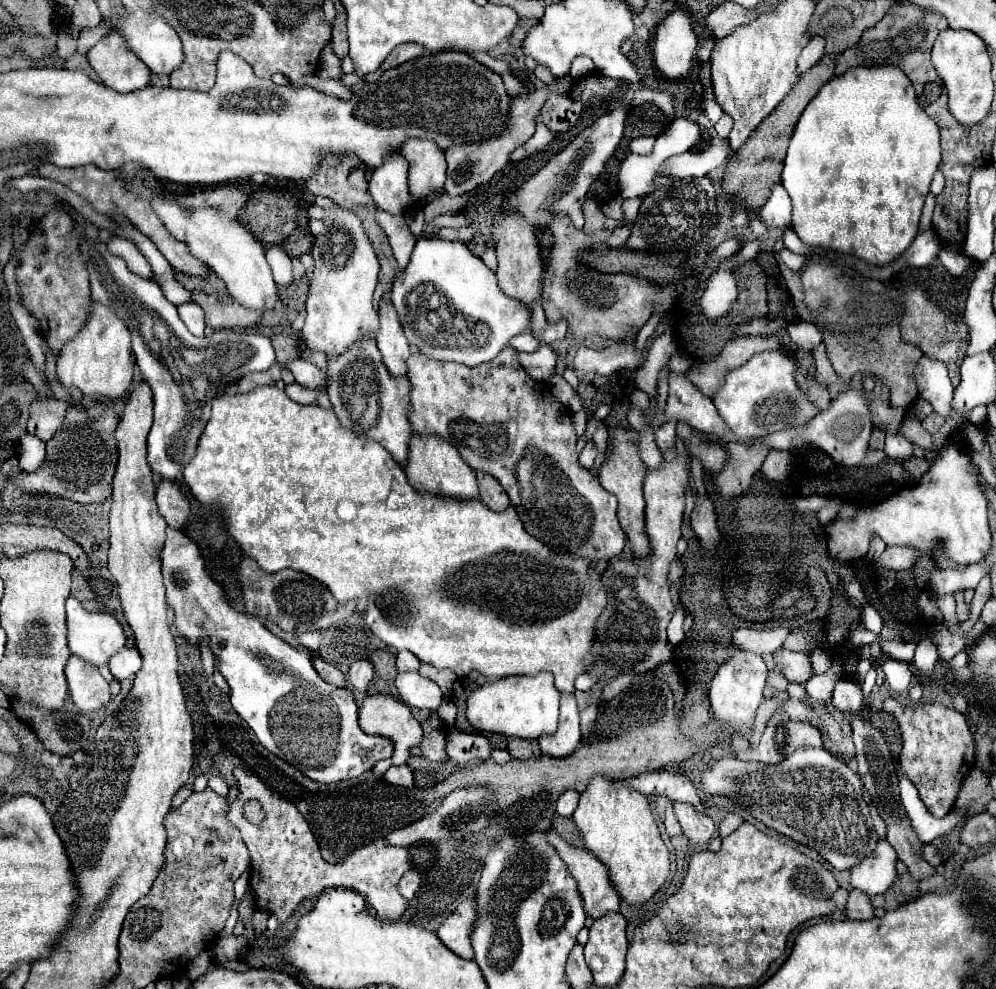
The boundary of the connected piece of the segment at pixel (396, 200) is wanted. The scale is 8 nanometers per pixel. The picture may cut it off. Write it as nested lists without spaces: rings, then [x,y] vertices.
[[[392,152],[384,164],[372,172],[370,194],[378,210],[402,214],[410,202],[408,194],[408,162],[402,154]]]

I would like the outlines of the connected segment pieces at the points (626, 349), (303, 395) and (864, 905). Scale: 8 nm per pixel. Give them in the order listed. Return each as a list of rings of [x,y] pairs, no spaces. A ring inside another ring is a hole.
[[[612,344],[602,350],[590,350],[590,348],[578,348],[572,368],[576,372],[594,372],[608,376],[618,370],[634,370],[644,362],[642,354],[636,354],[634,346],[624,344]]]
[[[326,376],[326,386],[321,390],[308,390],[308,388],[304,388],[304,386],[300,386],[300,384],[288,384],[288,386],[286,386],[286,394],[288,394],[294,402],[298,402],[298,404],[316,404],[318,394],[326,390],[327,384],[328,376]]]
[[[850,890],[844,912],[852,920],[868,920],[870,916],[874,918],[874,908],[870,904],[870,896],[862,894],[862,890]]]

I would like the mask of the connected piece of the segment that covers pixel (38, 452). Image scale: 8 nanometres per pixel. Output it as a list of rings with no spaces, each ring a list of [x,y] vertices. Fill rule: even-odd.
[[[24,434],[20,438],[20,454],[18,454],[18,462],[20,468],[26,472],[32,472],[34,468],[38,468],[44,460],[46,452],[44,452],[44,442],[38,436],[32,434]]]

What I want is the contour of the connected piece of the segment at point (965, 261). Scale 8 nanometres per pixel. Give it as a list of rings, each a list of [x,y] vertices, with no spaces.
[[[946,248],[940,250],[938,258],[940,258],[940,262],[944,264],[944,268],[946,268],[952,276],[960,276],[960,274],[964,274],[964,272],[972,266],[972,260],[970,260],[970,258],[966,258],[964,254],[954,254],[954,252],[946,250]]]

